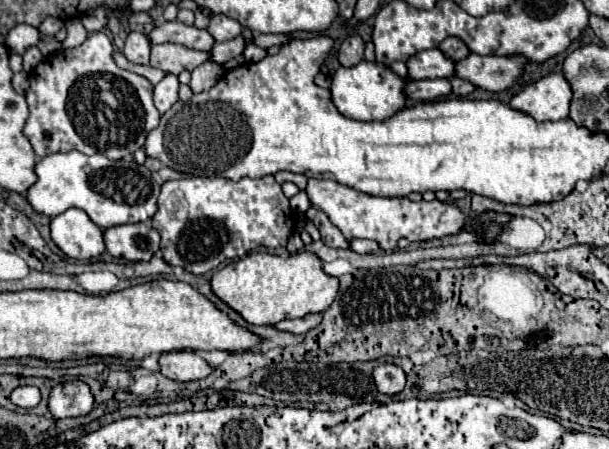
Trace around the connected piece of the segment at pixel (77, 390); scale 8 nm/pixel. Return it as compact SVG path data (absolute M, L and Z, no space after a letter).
M69 381L53 387L49 395L49 411L55 419L87 415L93 407L93 395L87 383Z

